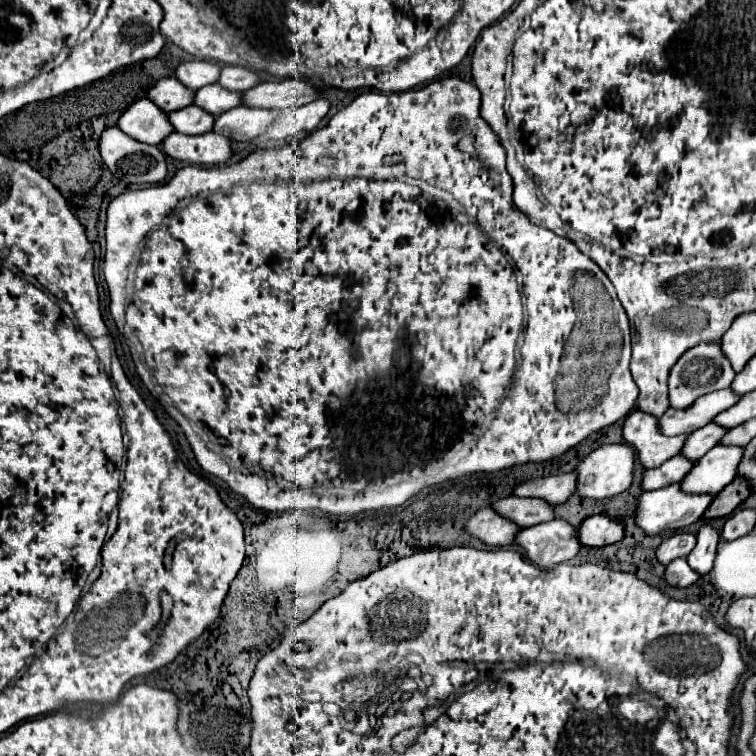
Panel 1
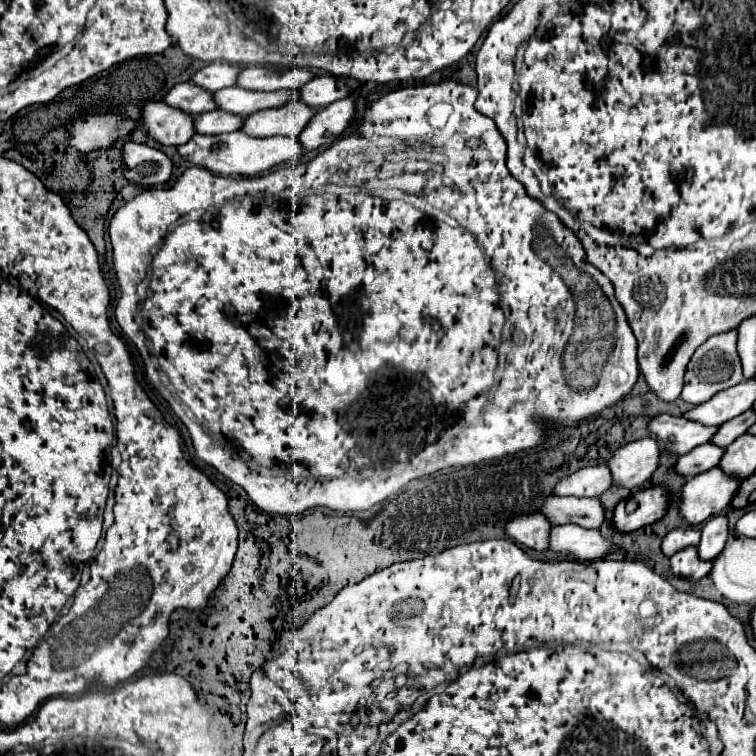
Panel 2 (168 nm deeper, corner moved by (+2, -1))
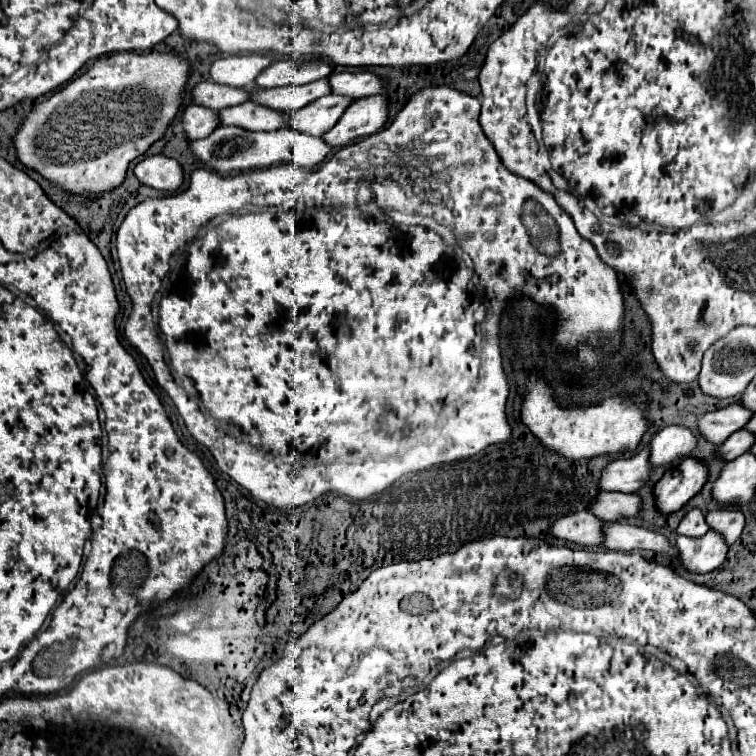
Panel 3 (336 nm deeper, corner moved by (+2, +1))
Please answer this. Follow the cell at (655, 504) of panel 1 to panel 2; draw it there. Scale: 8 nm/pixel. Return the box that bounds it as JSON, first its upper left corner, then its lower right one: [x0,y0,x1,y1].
[682,468,742,526]

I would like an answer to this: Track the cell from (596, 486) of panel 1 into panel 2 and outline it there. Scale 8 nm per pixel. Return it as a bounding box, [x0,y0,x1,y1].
[608,438,662,488]

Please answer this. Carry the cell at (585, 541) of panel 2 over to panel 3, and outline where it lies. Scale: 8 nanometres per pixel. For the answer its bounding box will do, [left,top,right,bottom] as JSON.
[602,524,676,554]

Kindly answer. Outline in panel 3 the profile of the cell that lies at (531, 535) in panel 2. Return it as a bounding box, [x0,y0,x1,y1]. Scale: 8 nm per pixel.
[546,510,602,546]

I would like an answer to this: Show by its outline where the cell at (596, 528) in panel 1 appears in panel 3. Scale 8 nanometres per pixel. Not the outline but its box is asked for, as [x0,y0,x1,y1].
[652,458,706,514]

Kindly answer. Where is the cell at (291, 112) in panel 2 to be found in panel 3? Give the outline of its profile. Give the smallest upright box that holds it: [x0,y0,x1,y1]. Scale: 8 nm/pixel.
[288,94,352,136]

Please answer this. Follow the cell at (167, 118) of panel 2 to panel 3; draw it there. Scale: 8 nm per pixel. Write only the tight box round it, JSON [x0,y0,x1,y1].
[182,104,218,142]

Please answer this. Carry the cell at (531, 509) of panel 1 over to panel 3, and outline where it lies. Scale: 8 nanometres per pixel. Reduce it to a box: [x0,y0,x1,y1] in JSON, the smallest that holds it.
[588,492,640,522]

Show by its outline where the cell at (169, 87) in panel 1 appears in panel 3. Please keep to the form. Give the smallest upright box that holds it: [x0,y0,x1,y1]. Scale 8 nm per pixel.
[192,82,248,112]

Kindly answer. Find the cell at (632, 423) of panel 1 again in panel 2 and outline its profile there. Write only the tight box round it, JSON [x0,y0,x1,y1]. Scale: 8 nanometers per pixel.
[648,414,720,456]

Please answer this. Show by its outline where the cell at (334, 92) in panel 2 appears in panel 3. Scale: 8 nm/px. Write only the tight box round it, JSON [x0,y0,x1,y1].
[328,72,386,98]

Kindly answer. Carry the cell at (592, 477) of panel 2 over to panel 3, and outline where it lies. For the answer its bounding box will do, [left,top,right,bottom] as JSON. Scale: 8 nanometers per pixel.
[598,448,650,492]

